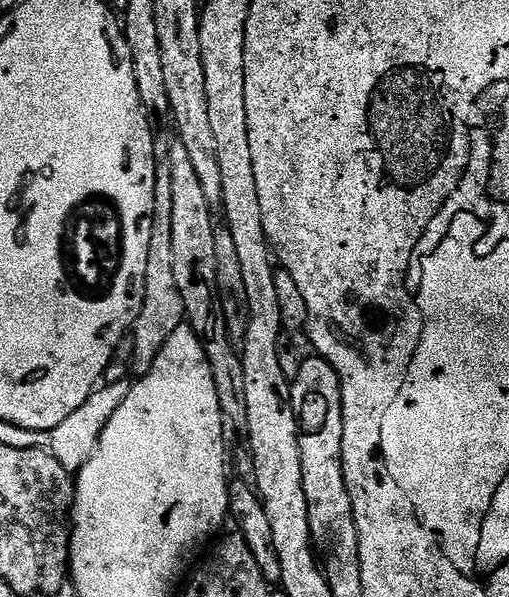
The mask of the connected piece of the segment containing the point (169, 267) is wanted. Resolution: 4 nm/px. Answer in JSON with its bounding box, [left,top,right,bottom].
[130,149,186,376]

